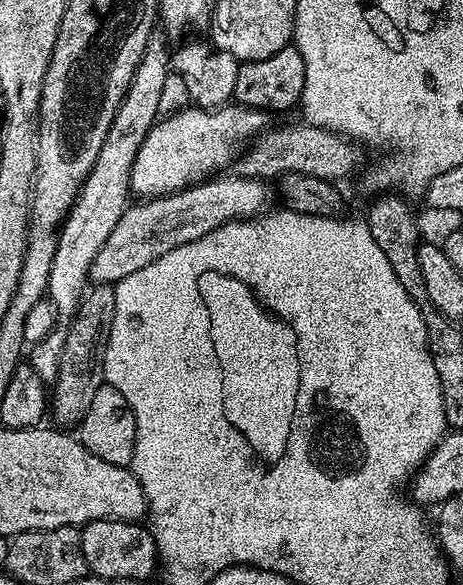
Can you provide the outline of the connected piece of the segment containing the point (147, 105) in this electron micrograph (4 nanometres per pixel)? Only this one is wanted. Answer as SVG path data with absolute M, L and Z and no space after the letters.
M161 34L151 35L144 49L144 57L140 57L140 65L136 65L136 73L128 85L128 93L116 109L108 137L104 137L104 145L100 145L100 154L87 173L70 212L62 220L56 257L52 257L52 273L46 286L48 298L59 316L70 317L78 310L78 303L88 286L90 270L96 261L96 253L104 249L104 241L108 241L112 229L116 229L131 202L132 161L136 161L136 153L140 153L144 137L148 137L160 118L160 97L172 63L172 51L166 48L165 41Z

